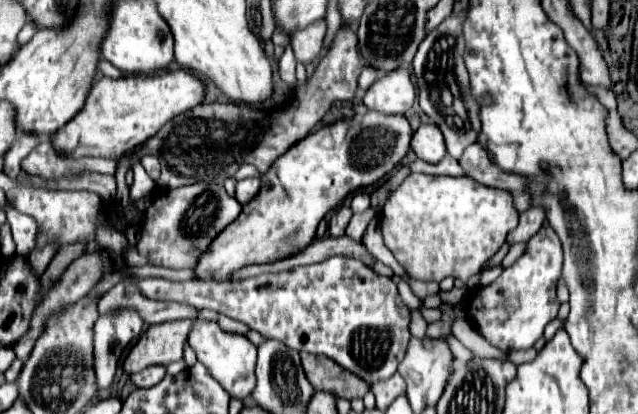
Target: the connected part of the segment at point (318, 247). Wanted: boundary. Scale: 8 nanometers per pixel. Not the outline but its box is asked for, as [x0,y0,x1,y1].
[230,236,392,280]

